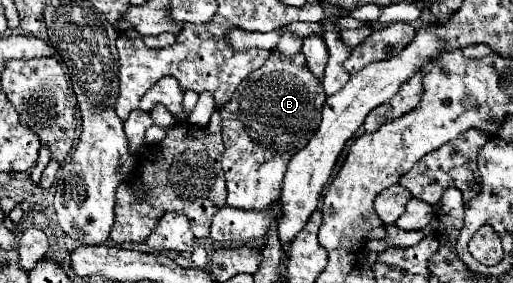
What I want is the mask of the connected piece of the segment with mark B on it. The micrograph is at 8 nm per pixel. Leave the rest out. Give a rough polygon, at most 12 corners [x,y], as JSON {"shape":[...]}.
{"shape":[[272,53],[220,111],[226,205],[262,211],[326,93]]}

